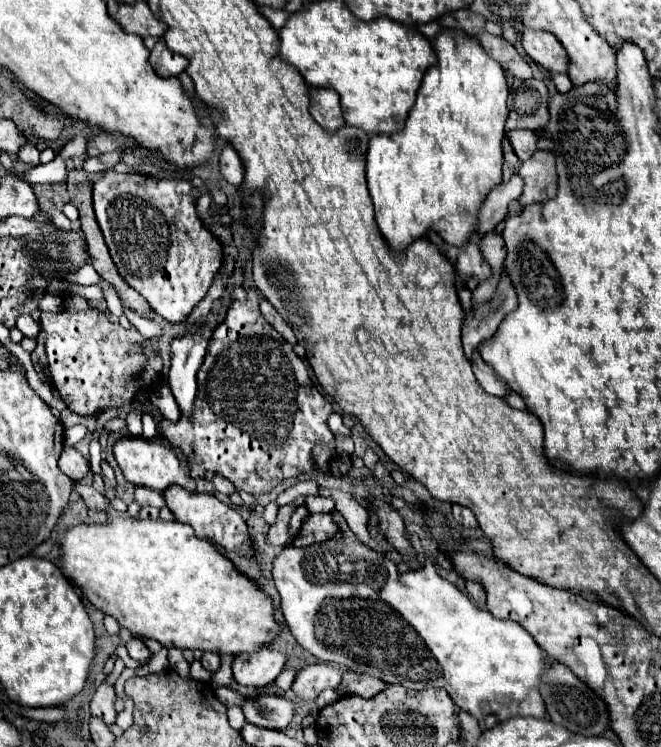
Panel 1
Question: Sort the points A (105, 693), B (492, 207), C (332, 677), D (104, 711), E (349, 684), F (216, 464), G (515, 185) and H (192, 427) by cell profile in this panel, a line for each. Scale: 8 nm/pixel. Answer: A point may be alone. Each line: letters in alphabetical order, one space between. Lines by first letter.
A D
B G
C
E
F H

